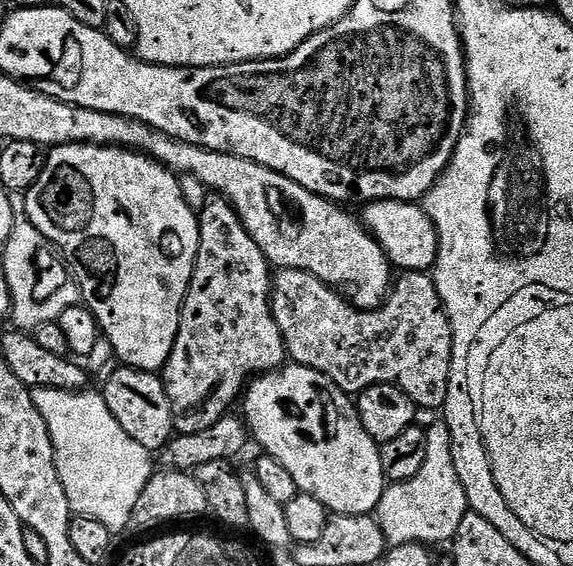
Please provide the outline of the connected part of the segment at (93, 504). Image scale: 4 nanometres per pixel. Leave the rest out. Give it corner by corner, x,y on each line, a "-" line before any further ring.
32,389
31,398
49,427
55,462
72,514
92,517
112,531
127,529
133,507
153,472
152,450
125,435
125,427
113,419
102,392
70,389

